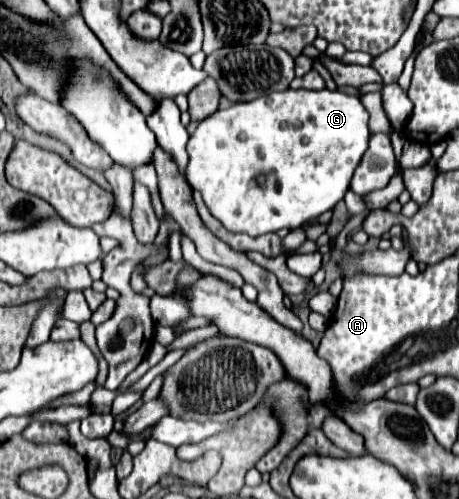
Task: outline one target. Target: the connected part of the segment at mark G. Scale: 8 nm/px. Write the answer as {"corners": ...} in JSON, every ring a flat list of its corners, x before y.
{"corners":[[286,89,248,103,234,103,200,121,188,141,190,159,184,175,192,189,202,193,210,213,232,233,256,237,282,227,298,229,342,201,354,169,368,149,368,139,368,111,358,97,328,89]]}

